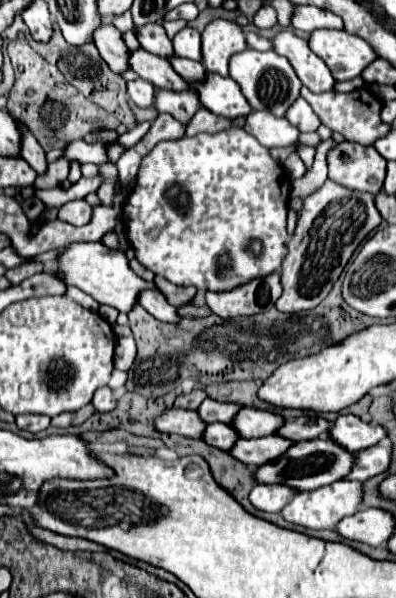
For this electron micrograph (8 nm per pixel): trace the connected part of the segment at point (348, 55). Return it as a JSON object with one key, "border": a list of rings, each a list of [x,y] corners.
{"border":[[[318,29],[310,35],[310,47],[318,57],[324,59],[332,77],[336,81],[348,81],[360,77],[362,71],[378,59],[378,53],[366,45],[366,41],[358,35],[350,35],[348,31],[328,31]]]}

